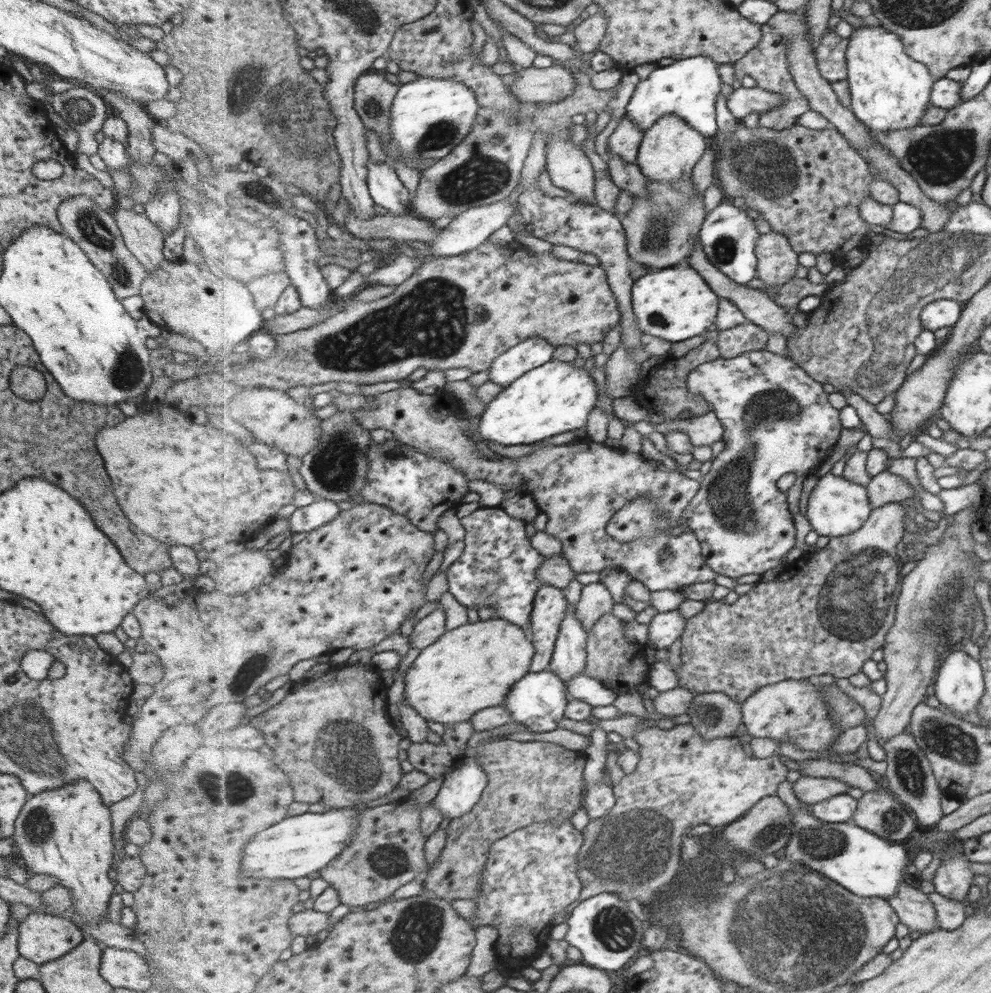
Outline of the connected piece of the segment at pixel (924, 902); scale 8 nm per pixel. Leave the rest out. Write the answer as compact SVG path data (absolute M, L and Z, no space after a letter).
M903 883L898 886L896 895L886 902L897 912L898 922L905 924L910 932L925 934L937 928L933 905L919 888Z

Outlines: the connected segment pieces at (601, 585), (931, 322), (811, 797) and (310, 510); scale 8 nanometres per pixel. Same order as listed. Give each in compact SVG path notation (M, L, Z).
M599 580L582 590L582 597L575 604L576 615L589 632L603 615L613 612L613 606L615 602L609 587L606 582Z
M937 299L927 303L920 312L920 323L923 329L935 332L945 326L953 326L961 316L964 303L955 299Z
M801 776L794 783L794 793L809 806L829 800L838 794L847 794L852 786L836 778Z
M323 499L314 504L299 507L298 510L289 518L291 530L297 532L313 532L333 522L341 513L339 504L331 500Z

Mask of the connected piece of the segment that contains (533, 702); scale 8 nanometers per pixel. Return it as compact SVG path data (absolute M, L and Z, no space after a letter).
M547 669L527 673L517 682L503 705L513 713L513 721L528 726L528 731L553 732L565 716L570 697L567 683L555 671Z

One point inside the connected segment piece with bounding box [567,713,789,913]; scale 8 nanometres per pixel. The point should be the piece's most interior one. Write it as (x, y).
(681, 779)

